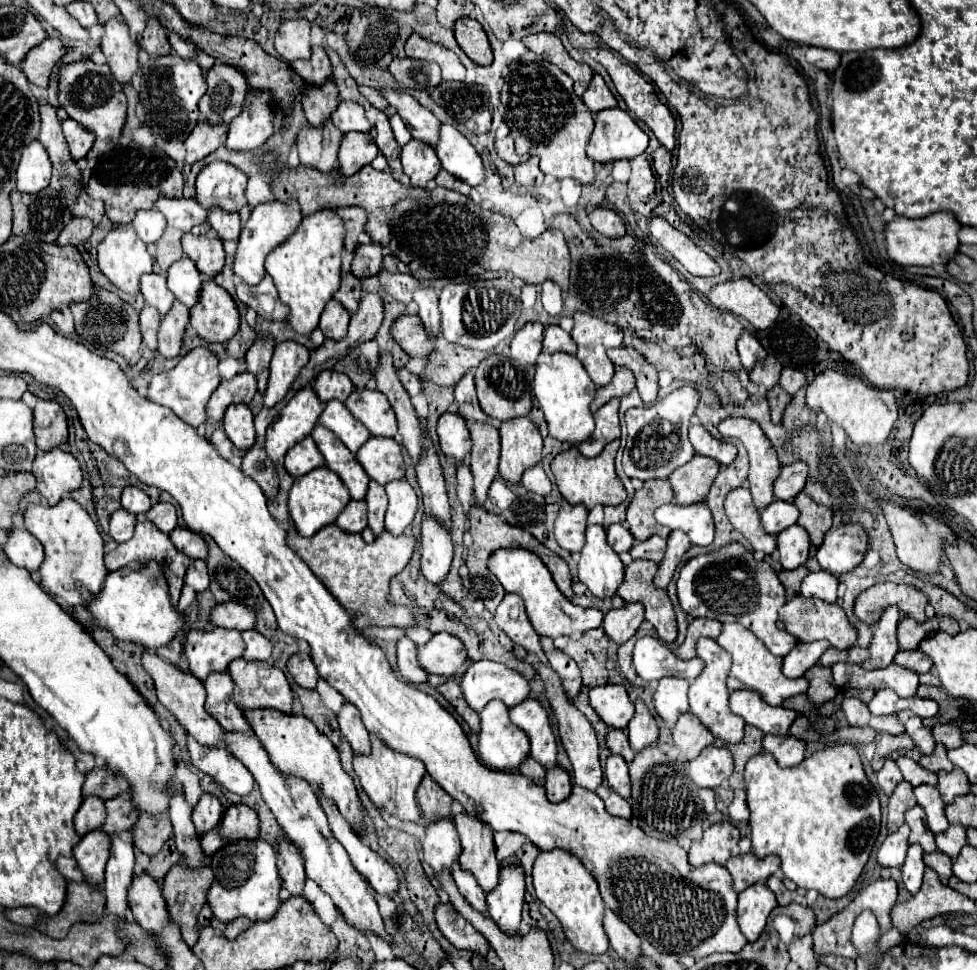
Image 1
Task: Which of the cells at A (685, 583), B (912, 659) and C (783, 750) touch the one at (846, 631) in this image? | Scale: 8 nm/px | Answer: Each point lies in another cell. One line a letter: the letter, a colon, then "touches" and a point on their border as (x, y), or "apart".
A: touches (781, 609)
B: apart
C: apart

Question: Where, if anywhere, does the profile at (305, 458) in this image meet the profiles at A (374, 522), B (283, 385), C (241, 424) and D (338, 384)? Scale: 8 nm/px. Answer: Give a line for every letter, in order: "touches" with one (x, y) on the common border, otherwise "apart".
A: apart
B: apart
C: apart
D: apart

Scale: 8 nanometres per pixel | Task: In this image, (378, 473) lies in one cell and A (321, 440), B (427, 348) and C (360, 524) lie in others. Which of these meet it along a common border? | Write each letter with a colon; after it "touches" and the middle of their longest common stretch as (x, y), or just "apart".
A: touches (362, 467)
B: apart
C: apart

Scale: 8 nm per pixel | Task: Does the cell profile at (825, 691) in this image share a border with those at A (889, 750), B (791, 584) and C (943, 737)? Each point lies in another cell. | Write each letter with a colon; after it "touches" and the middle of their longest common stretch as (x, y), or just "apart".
A: apart
B: apart
C: apart

